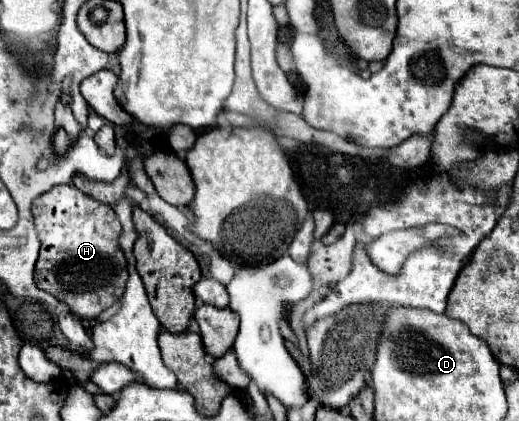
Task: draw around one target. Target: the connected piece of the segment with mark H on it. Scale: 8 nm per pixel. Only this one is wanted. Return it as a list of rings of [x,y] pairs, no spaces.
[[[55,186],[33,200],[31,212],[41,240],[35,284],[65,302],[83,320],[97,318],[121,300],[127,284],[127,260],[119,246],[121,222],[111,206],[101,204],[75,186]]]

